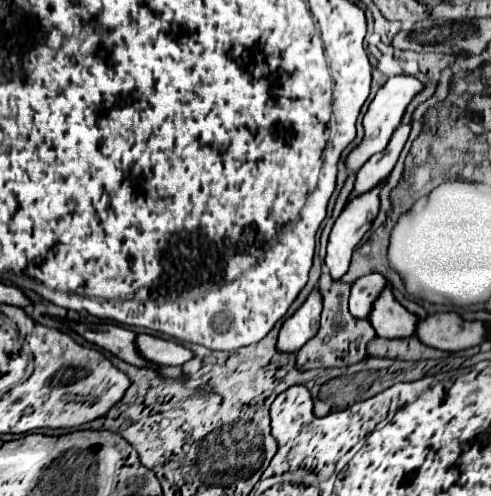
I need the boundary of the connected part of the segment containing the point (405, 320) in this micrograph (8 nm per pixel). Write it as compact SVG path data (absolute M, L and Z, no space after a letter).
M385 288L375 302L375 308L369 316L371 326L375 328L379 338L409 338L415 334L419 316L407 312L391 294L389 288Z

